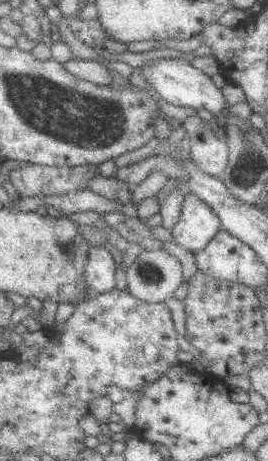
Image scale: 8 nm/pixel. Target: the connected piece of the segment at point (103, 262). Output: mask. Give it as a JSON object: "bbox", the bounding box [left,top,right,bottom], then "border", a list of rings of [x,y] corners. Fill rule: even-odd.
{"bbox":[85,246,115,294],"border":[[[93,246],[90,261],[86,265],[85,280],[95,294],[104,294],[115,289],[115,255],[100,246]]]}

